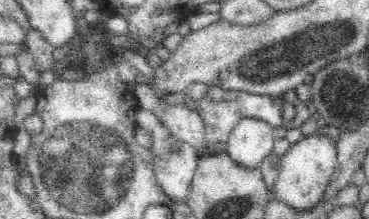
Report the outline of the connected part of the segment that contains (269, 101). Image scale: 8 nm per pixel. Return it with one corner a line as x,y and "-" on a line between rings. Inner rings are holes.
209,86
207,94
200,102
200,116
205,126
205,141
207,141
207,155
213,155
225,151
231,131
243,118
255,118
263,120
271,126
286,129
301,127
310,118
311,109
307,109
303,102
297,98
294,90
284,92
282,95
271,96
251,94
245,91
225,90
217,86
-
285,105
291,105
295,109
295,116
291,120
283,118

